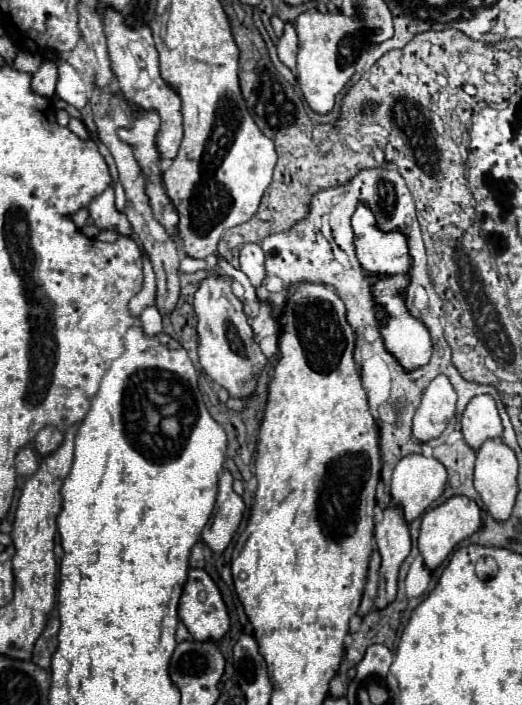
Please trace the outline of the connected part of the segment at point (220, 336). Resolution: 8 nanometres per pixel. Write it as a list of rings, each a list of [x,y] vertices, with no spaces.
[[[207,278],[195,292],[195,314],[199,332],[199,362],[207,376],[227,388],[233,398],[245,398],[255,392],[257,378],[267,364],[259,344],[253,340],[243,304],[233,296],[227,278]]]

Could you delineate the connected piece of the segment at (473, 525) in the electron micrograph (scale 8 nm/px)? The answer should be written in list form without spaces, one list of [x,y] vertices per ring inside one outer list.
[[[451,496],[437,508],[431,508],[429,512],[425,512],[421,520],[421,532],[419,532],[419,550],[427,568],[435,570],[445,558],[449,557],[453,548],[461,540],[471,536],[479,526],[481,526],[481,510],[477,502],[467,496]]]

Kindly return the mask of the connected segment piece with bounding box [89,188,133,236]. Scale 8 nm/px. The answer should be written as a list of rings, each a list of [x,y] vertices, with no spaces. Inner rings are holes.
[[[107,188],[95,202],[89,206],[89,216],[93,218],[99,230],[113,230],[119,236],[131,236],[133,228],[123,212],[115,208],[115,194],[113,188]]]

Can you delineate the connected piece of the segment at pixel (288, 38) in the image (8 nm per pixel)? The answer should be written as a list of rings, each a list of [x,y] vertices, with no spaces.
[[[285,22],[285,30],[283,30],[283,36],[279,38],[277,52],[279,52],[279,60],[285,66],[295,68],[295,58],[297,58],[297,32],[295,32],[293,22]]]

